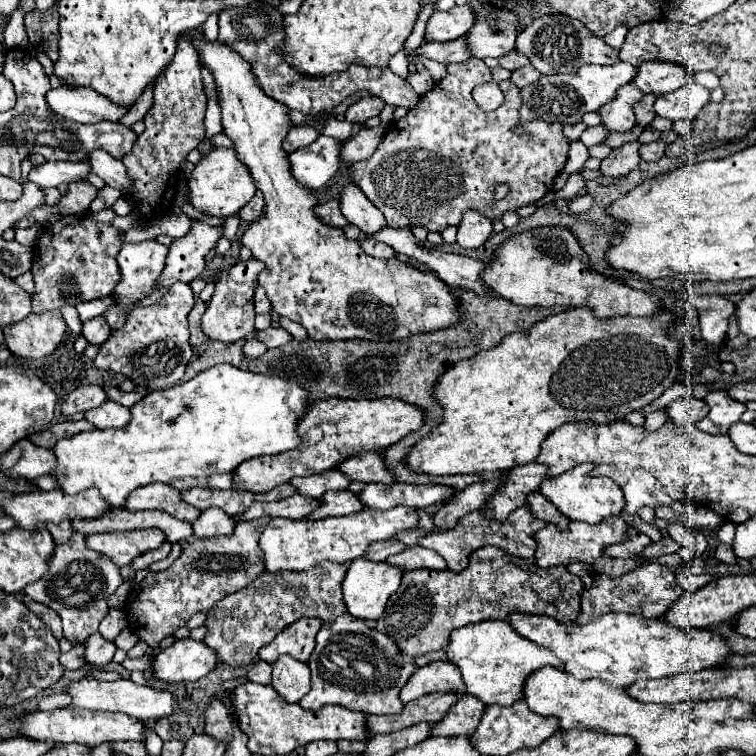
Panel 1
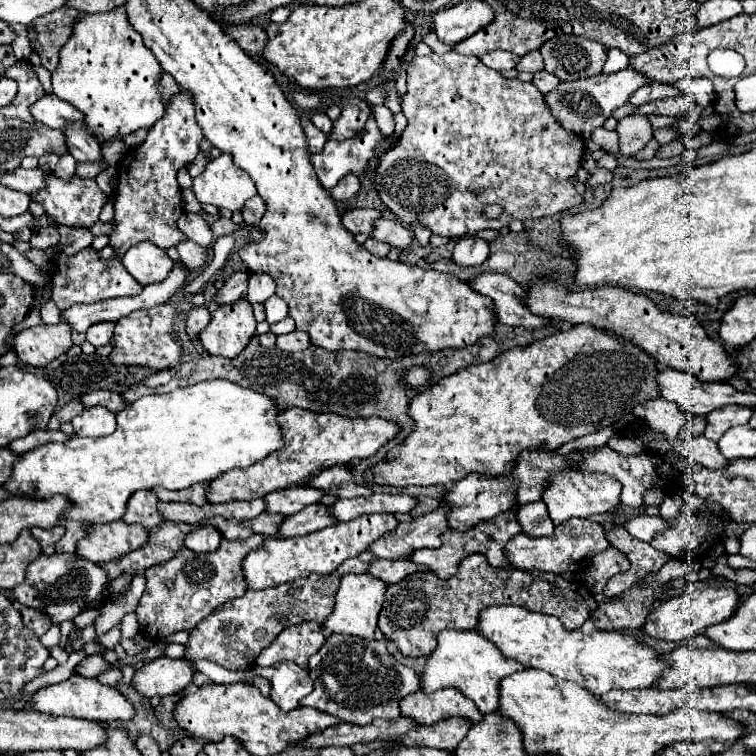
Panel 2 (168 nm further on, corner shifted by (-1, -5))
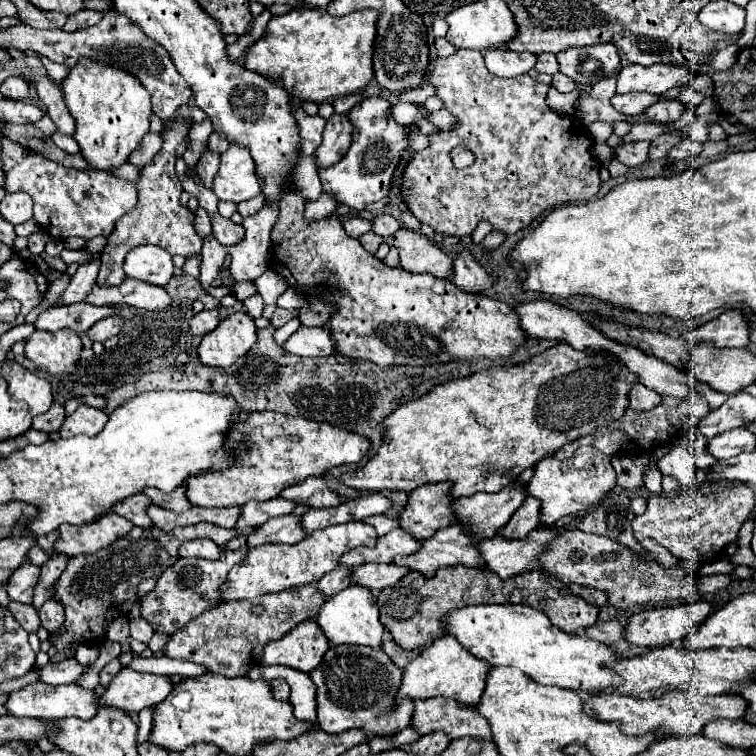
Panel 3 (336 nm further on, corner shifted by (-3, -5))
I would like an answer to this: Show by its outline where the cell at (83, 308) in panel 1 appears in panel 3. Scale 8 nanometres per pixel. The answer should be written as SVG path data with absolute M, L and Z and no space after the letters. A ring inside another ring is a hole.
M87 302L67 304L67 306L51 306L35 320L37 330L57 332L61 328L69 328L73 332L87 332L95 322L115 316L119 312L117 306L93 306Z

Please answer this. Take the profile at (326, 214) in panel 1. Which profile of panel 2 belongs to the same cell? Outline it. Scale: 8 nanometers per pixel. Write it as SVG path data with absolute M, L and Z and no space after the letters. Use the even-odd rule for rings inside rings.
M359 208L359 210L349 210L345 216L343 216L343 224L353 232L353 234L359 234L359 232L365 232L371 236L371 232L375 230L375 220L381 218L381 212L375 210L375 208Z

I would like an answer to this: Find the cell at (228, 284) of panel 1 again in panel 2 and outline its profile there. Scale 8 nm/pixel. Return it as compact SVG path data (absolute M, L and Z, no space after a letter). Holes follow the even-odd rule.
M241 298L235 304L221 304L211 314L211 322L199 334L199 340L207 354L231 360L255 336L255 324L251 304Z

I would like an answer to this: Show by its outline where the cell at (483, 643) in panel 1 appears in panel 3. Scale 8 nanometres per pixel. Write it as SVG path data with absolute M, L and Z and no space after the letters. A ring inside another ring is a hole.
M445 634L437 638L429 648L425 648L413 662L409 662L403 670L403 682L401 690L397 694L399 702L401 698L413 698L413 700L425 700L433 696L445 696L445 698L455 698L461 704L475 706L479 704L485 688L485 678L489 674L491 666L485 660L477 660L467 648L463 648L457 638L451 634Z

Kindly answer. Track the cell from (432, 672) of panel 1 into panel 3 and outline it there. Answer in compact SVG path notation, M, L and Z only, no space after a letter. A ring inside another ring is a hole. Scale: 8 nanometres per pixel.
M451 698L415 700L415 712L411 726L423 736L429 732L445 732L451 740L463 736L475 736L491 740L489 722L477 712L475 706L465 706Z

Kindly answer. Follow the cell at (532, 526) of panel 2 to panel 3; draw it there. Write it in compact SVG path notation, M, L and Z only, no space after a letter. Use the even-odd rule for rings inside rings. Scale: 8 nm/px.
M529 496L525 498L525 502L521 504L521 508L511 516L511 520L501 528L501 534L505 538L513 538L513 540L525 540L527 534L531 530L535 530L541 522L539 522L539 514L541 514L541 500Z

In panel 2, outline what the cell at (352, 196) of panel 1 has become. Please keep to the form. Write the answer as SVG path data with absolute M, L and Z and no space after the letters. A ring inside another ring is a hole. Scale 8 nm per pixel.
M383 218L383 220L375 222L373 238L381 240L381 242L387 242L387 244L391 244L395 248L407 248L413 242L411 232L401 222L389 220L389 218Z

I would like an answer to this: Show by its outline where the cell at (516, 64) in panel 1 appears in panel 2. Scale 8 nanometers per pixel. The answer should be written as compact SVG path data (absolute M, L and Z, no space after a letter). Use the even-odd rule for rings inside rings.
M533 50L533 52L525 54L521 58L517 70L519 72L523 72L523 70L527 70L527 72L539 72L539 70L543 70L543 56L541 56L541 52L539 50Z

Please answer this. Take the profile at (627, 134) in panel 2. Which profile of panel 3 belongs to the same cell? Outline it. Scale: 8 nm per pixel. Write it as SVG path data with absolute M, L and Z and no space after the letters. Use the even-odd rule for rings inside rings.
M631 142L617 148L617 160L625 166L639 166L647 160L649 142Z

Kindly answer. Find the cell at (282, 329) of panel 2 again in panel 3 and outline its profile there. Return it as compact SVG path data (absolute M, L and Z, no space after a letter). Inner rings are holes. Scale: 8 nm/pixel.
M277 308L275 314L271 316L271 324L273 324L275 328L281 328L283 324L287 324L289 320L293 320L293 318L297 318L297 316L299 316L299 310L285 310L285 308Z

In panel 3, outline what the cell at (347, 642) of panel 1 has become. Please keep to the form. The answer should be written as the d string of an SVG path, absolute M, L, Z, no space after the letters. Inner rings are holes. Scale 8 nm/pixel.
M331 646L309 676L317 686L317 724L329 734L363 728L367 736L391 736L411 724L413 702L403 700L401 704L393 704L401 688L403 670L381 648Z

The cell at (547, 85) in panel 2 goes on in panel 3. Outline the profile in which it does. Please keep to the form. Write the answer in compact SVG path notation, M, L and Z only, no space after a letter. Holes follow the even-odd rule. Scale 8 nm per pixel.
M553 74L553 82L551 82L551 86L555 88L555 90L559 90L559 92L571 92L571 90L575 90L577 88L577 84L573 82L573 80L569 80L565 74Z

